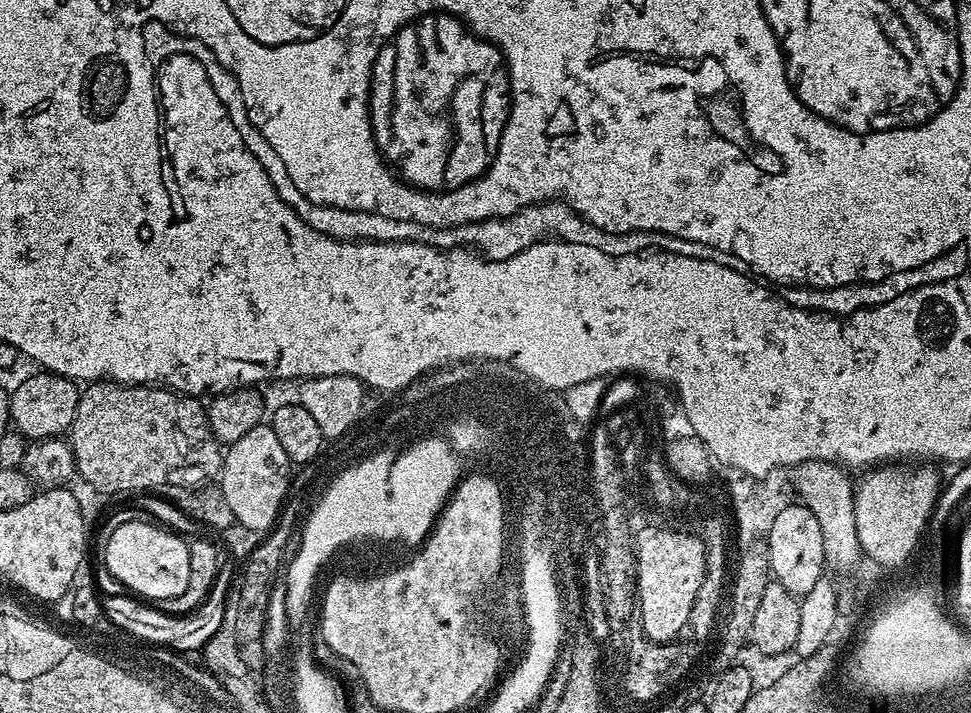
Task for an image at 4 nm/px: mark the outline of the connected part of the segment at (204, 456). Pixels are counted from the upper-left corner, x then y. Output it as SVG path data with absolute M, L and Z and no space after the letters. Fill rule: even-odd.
M89 383L80 394L70 443L76 459L75 471L81 481L91 481L100 488L120 488L124 494L164 488L167 484L172 490L198 488L219 477L222 463L222 445L208 431L205 405L195 396L181 396L179 392L159 386Z

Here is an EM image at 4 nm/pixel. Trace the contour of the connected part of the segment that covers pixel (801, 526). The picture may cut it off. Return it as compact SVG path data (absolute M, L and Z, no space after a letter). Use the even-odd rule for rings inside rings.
M789 502L770 527L769 566L775 583L786 586L786 590L798 598L804 597L825 575L821 527L802 503Z

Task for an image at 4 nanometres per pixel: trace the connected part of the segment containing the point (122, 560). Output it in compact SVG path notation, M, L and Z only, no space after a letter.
M128 522L115 530L103 545L107 575L123 584L129 593L137 592L132 594L148 602L174 598L182 594L190 582L190 554L186 540L158 525L156 522Z

